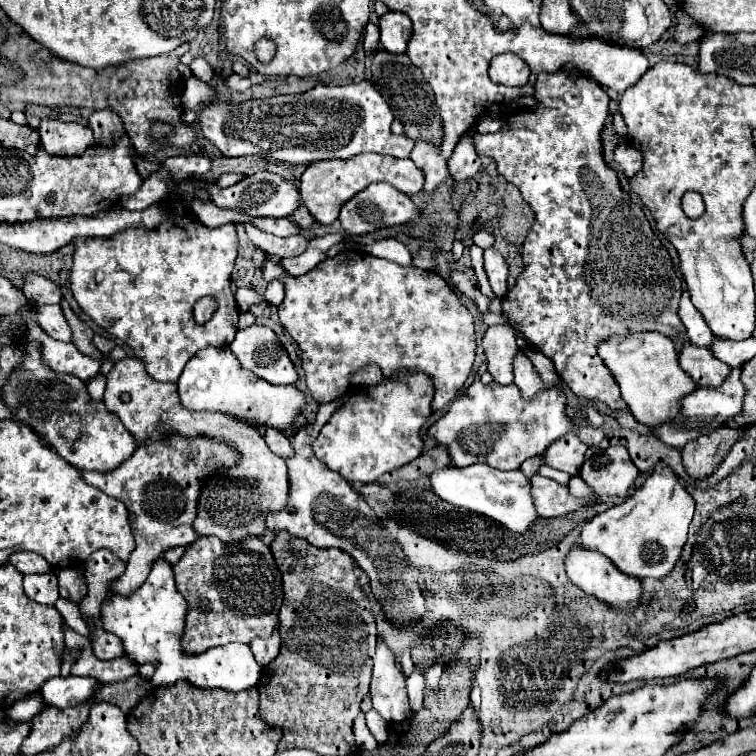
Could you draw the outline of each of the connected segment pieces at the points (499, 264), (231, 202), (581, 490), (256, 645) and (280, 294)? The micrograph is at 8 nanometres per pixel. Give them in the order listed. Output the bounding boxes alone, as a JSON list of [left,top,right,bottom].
[[484,249,508,297],[210,171,298,219],[568,475,593,498],[250,631,280,667],[264,281,284,305]]

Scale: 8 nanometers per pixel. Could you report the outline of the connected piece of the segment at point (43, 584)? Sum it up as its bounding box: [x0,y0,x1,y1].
[24,573,60,605]

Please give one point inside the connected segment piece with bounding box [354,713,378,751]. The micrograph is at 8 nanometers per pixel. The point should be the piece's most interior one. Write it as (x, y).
(364, 741)

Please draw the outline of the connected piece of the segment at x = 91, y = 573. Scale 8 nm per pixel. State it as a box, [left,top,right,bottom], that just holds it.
[80,549,126,625]

